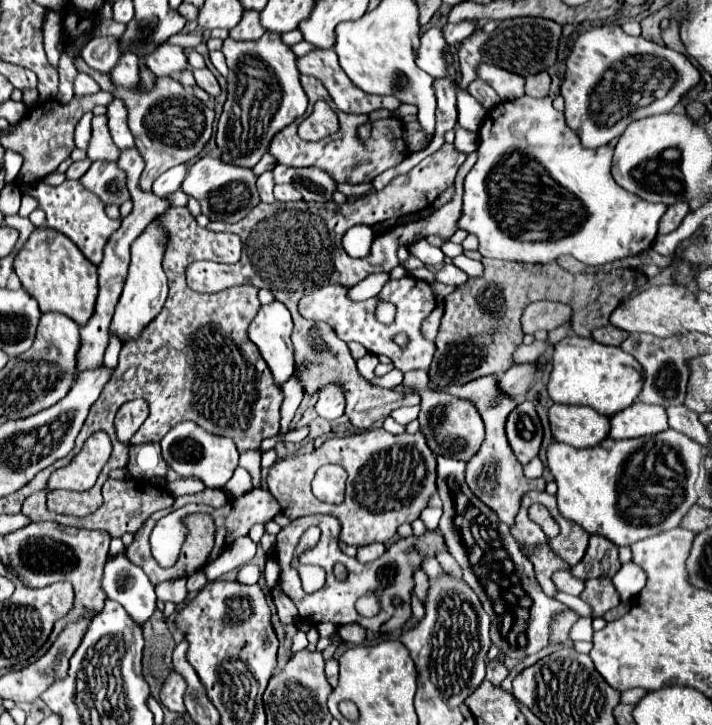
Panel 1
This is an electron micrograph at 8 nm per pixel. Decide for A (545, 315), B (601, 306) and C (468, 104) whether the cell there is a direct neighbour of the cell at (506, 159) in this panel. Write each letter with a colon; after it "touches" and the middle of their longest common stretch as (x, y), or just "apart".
A: apart
B: touches (519, 261)
C: touches (482, 122)

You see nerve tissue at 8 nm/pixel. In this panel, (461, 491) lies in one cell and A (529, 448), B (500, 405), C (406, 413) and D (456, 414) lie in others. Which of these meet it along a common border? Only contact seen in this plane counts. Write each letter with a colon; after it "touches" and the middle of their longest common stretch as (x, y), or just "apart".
A: apart
B: touches (482, 501)
C: apart
D: touches (452, 458)

